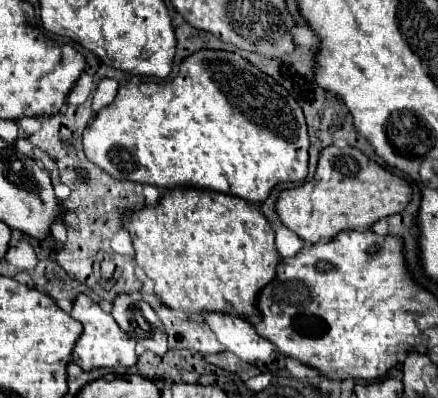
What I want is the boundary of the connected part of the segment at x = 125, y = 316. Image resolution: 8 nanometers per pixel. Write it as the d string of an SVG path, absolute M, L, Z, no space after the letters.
M120 293L114 299L110 313L120 329L126 331L140 347L156 355L164 355L168 351L164 327L148 303L136 301L128 293Z

